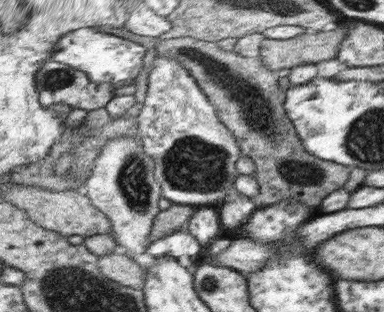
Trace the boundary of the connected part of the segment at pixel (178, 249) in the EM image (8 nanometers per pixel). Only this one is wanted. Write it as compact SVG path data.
M177 232L162 240L152 242L149 245L146 260L160 257L174 257L180 259L187 255L192 261L202 255L204 249L195 236L188 232Z

